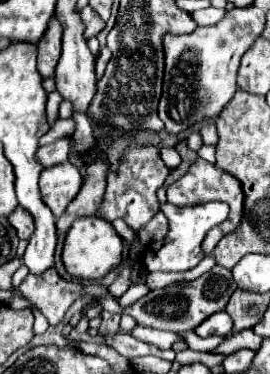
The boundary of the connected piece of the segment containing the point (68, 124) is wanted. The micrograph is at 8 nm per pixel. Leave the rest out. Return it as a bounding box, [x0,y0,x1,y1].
[39,118,75,147]

